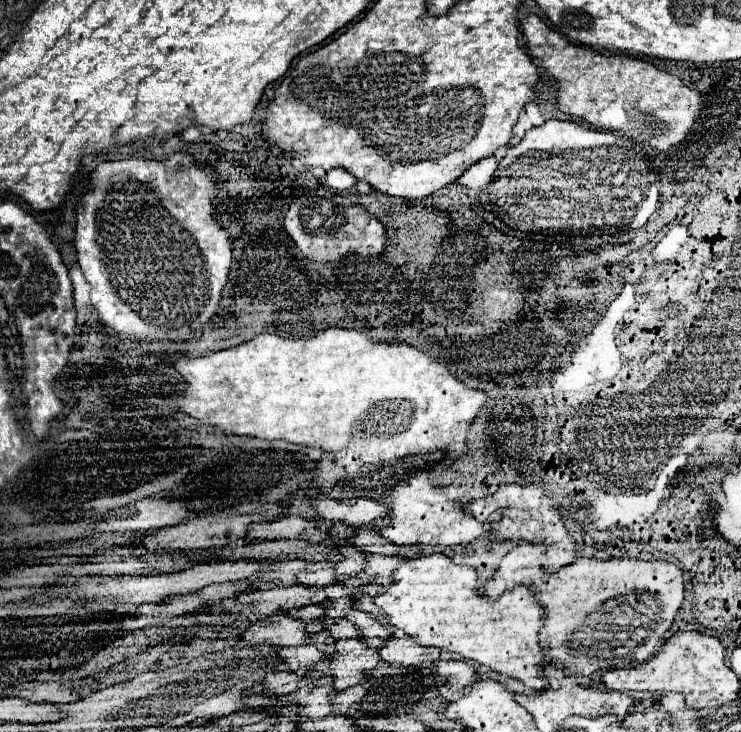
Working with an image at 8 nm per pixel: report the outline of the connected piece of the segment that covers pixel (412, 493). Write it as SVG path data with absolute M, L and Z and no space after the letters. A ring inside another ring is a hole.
M416 472L412 480L396 484L390 492L384 494L384 502L390 502L392 522L382 528L382 536L394 544L422 544L422 546L456 546L468 544L490 530L490 522L478 522L474 516L464 512L464 502L448 498L444 492L446 486L434 486L428 480L428 472ZM452 522L452 528L448 526Z

